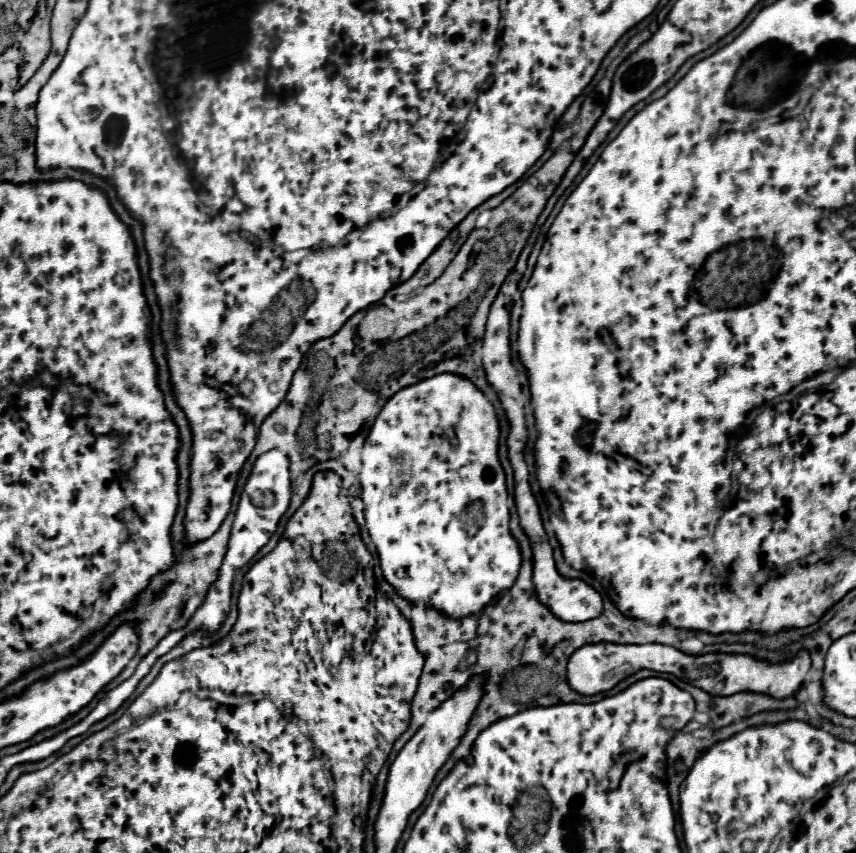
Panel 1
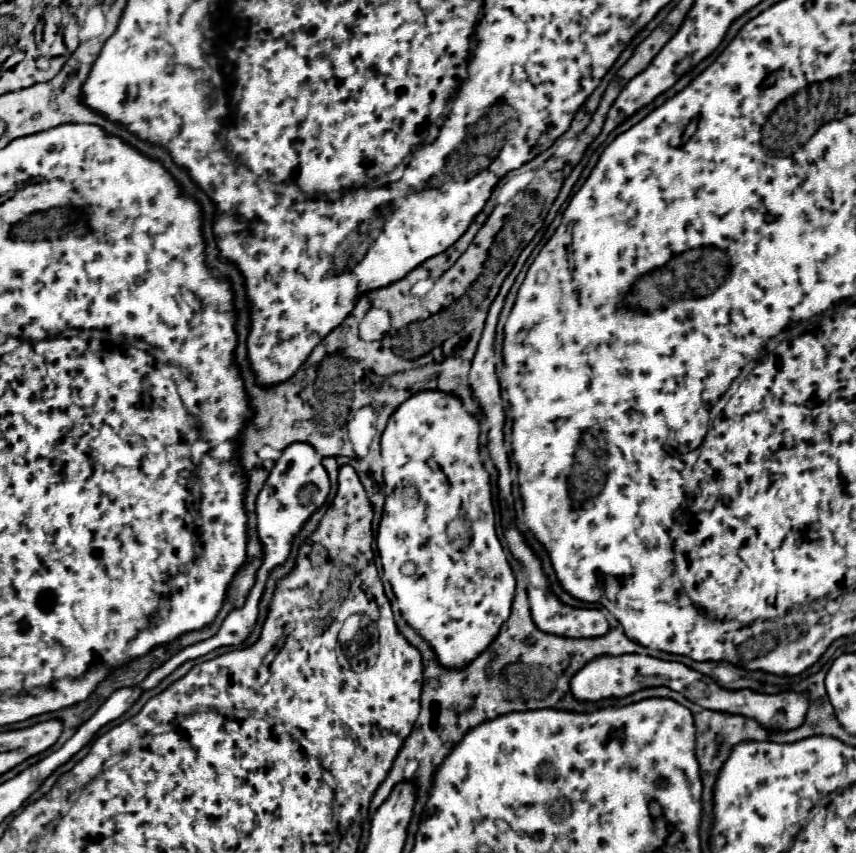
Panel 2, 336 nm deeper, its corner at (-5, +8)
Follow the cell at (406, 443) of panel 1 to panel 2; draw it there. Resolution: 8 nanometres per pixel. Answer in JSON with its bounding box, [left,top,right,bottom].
[374,392,516,670]

